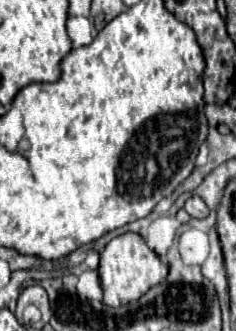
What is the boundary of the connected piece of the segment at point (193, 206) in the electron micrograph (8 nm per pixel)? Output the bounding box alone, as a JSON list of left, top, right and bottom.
[184,194,208,218]

